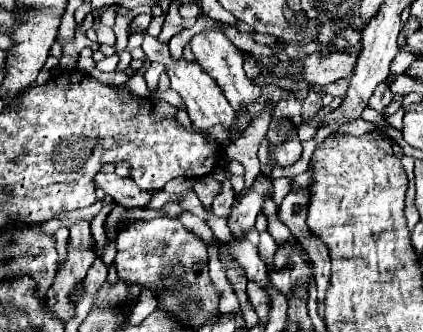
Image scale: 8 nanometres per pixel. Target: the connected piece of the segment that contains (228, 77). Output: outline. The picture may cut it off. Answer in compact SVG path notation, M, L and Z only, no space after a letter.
M209 30L209 34L197 34L191 38L189 44L191 44L191 50L197 58L197 64L203 66L203 72L211 74L211 78L223 90L225 98L231 102L231 106L235 110L239 110L239 106L245 104L251 120L255 120L263 112L267 100L277 104L279 98L283 98L283 88L277 88L277 86L261 88L261 86L251 84L251 80L243 72L243 52L221 30Z

